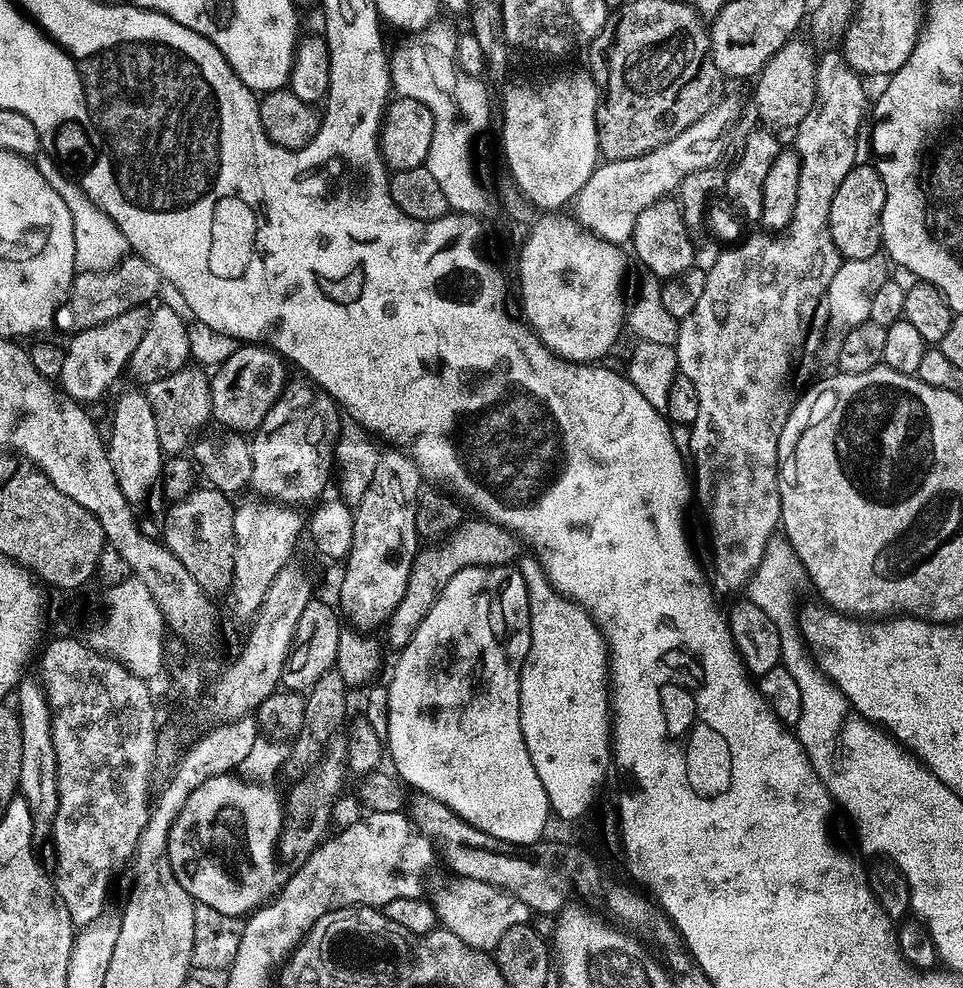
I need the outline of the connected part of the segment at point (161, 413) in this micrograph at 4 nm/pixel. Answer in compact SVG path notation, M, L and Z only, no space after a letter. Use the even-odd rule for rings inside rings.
M182 367L164 379L147 385L146 395L153 408L154 421L157 422L158 442L161 443L164 454L183 453L201 431L199 428L204 423L209 423L212 414L212 385L209 373L203 367L193 367Z

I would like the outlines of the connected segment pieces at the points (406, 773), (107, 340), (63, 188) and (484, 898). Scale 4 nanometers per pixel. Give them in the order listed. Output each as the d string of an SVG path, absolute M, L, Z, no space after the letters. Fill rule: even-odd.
M473 566L458 570L450 582L438 594L434 606L422 618L422 626L414 630L414 638L404 648L399 649L396 665L392 668L392 677L386 681L388 690L388 709L390 710L390 730L386 741L386 752L392 756L391 767L395 775L409 789L426 794L430 798L438 798L454 814L461 816L466 822L470 822L480 832L493 836L499 840L505 840L511 844L534 844L541 839L544 827L548 824L550 809L546 790L542 790L542 782L534 770L534 762L530 762L530 750L526 750L526 742L522 738L522 722L520 721L520 671L524 660L530 650L532 631L530 622L532 612L528 608L528 588L524 580L515 572L512 566Z
M143 307L118 314L113 320L75 333L64 348L65 362L58 377L59 387L67 396L81 402L96 400L127 369L129 360L146 334L150 316Z
M40 150L34 156L36 168L58 190L62 202L66 202L66 210L70 210L70 218L74 222L74 258L76 266L82 272L112 271L129 253L126 236L122 234L114 221L80 189L79 183L49 153Z
M455 874L447 875L433 882L431 906L436 911L437 921L472 948L495 949L498 938L502 938L510 926L523 924L529 919L530 909L526 902L518 902L518 898L489 884L479 884L476 880L466 880Z

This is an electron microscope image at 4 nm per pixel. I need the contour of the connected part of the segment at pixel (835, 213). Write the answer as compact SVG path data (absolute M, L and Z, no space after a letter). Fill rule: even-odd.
M857 163L856 167L842 178L842 186L830 202L830 238L844 260L870 258L881 251L882 206L886 202L886 190L878 170L871 163Z

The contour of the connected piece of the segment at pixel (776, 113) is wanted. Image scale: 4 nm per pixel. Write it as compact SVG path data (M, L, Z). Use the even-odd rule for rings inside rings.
M789 39L783 44L768 59L768 63L760 69L754 80L756 93L753 94L752 100L756 103L756 116L760 119L761 125L772 130L799 128L802 118L810 114L810 106L814 104L816 97L817 53L812 51L803 39L802 41L796 39Z

